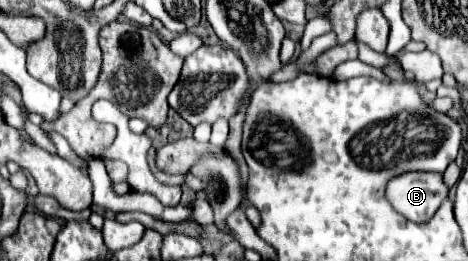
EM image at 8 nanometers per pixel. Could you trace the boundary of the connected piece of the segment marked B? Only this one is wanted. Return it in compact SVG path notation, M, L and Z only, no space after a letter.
M404 172L386 184L386 200L412 222L428 222L448 198L448 186L438 172Z

